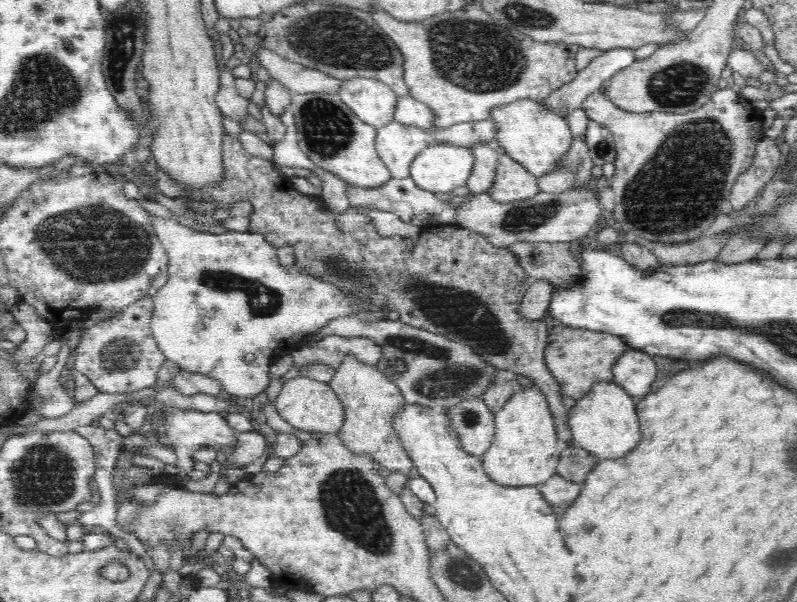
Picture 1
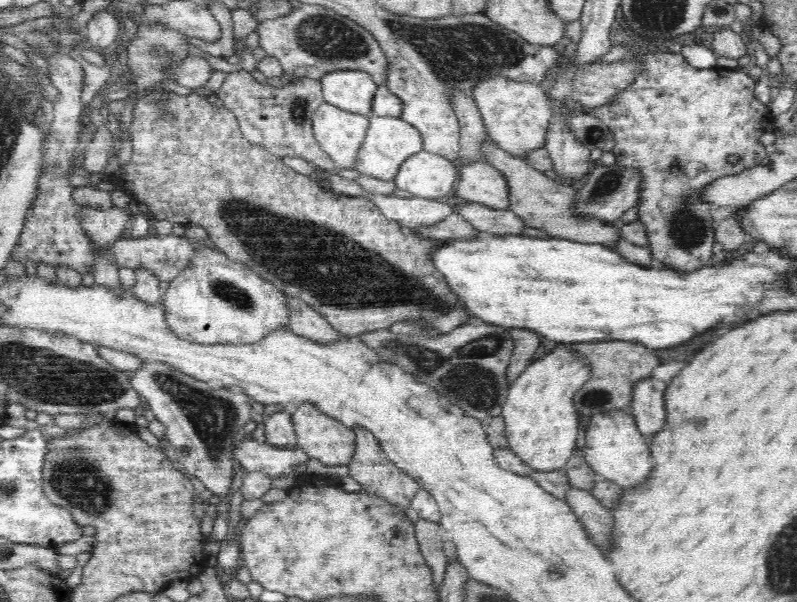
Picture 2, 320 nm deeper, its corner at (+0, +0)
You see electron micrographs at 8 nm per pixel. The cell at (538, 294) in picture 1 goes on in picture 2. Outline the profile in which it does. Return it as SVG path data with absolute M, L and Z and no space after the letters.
M510 328L511 340L514 340L514 352L506 369L507 384L511 385L522 371L528 368L536 348L540 346L540 336L534 331Z

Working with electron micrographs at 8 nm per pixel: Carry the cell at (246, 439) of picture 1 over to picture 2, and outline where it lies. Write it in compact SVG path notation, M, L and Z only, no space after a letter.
M280 409L270 410L265 415L263 424L266 433L266 442L287 449L298 448L290 413L286 413Z

